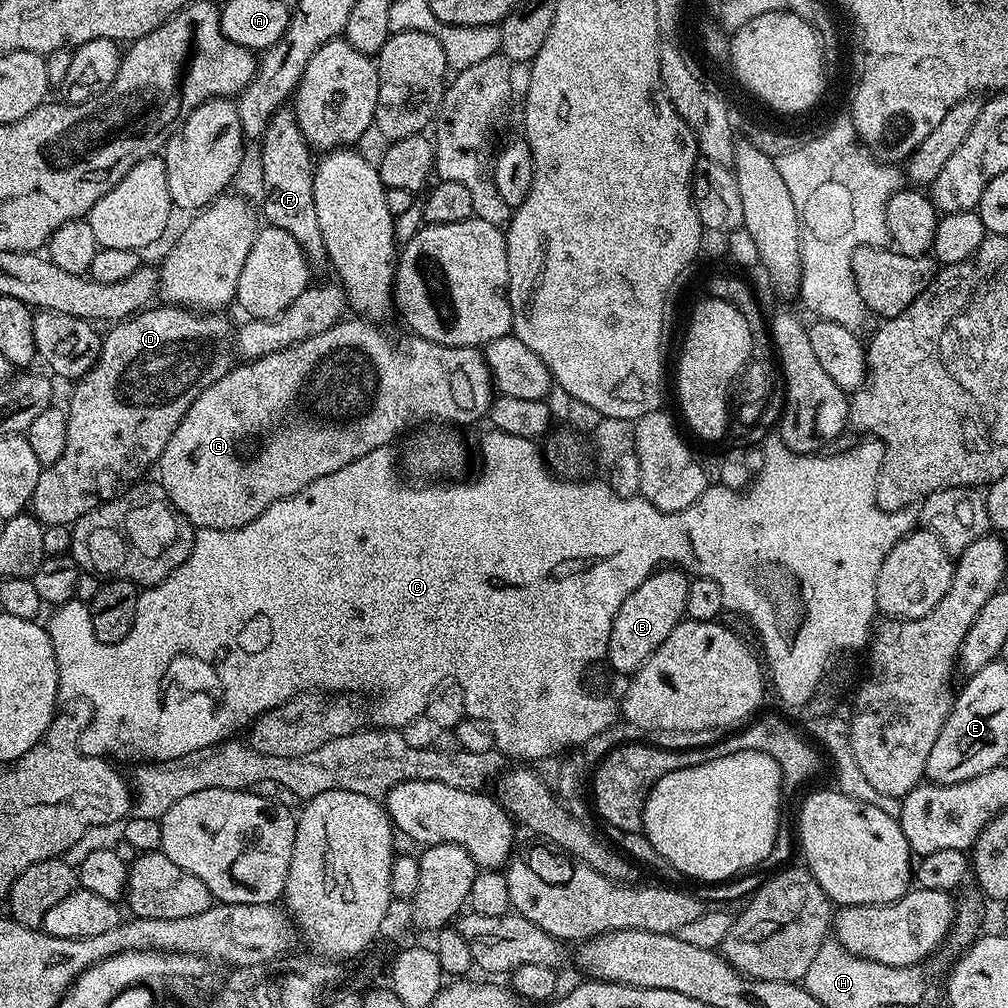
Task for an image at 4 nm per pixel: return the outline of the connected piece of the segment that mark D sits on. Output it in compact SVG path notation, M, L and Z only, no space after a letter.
M149 306L143 312L137 312L136 315L128 317L127 320L113 323L109 327L112 329L109 330L108 336L106 332L103 337L98 362L73 387L76 389L73 390L68 404L66 403L66 411L68 413L66 450L62 450L62 458L58 458L58 462L47 465L41 471L38 478L38 486L34 486L30 512L41 524L45 526L50 524L71 526L75 524L78 518L82 518L82 514L94 510L99 504L104 504L106 501L114 499L114 497L121 495L125 488L137 483L141 478L147 477L144 475L147 474L148 468L155 469L159 465L162 450L166 450L166 442L170 442L170 434L174 434L174 430L178 430L178 422L182 422L182 418L186 414L186 410L190 410L194 398L198 398L198 394L202 394L202 390L214 386L214 382L218 382L218 378L225 376L234 367L234 359L232 360L232 356L234 357L234 324L231 324L224 317L224 314L219 311L202 312L179 306L156 307Z

